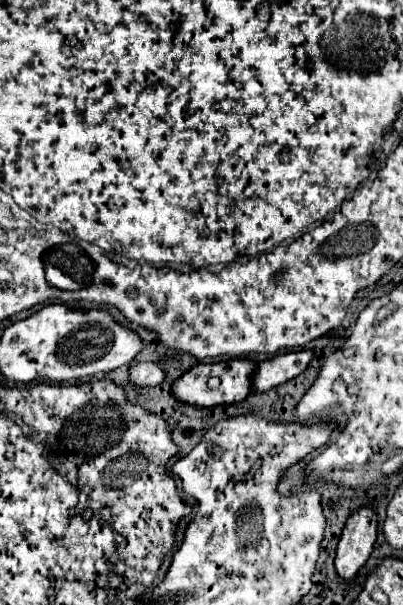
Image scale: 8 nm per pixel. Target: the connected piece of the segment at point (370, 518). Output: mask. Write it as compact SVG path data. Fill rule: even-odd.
M359 508L347 520L347 526L341 534L337 556L335 556L335 570L339 578L353 580L359 570L365 566L373 552L377 536L377 516L371 508Z

